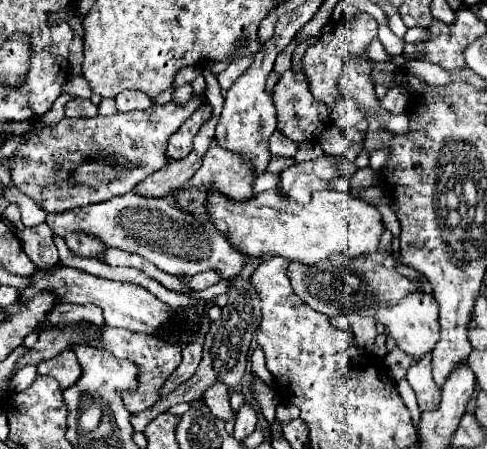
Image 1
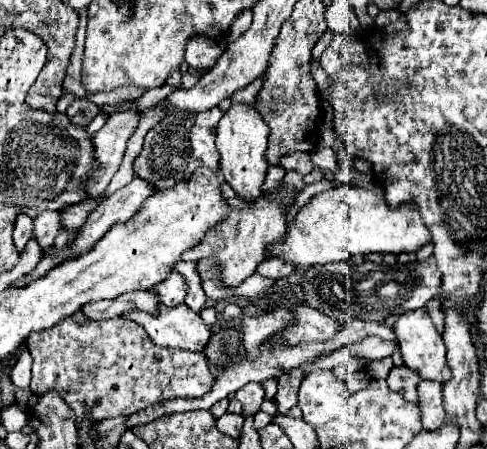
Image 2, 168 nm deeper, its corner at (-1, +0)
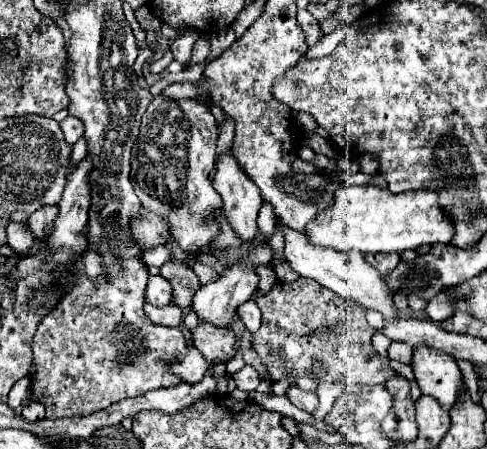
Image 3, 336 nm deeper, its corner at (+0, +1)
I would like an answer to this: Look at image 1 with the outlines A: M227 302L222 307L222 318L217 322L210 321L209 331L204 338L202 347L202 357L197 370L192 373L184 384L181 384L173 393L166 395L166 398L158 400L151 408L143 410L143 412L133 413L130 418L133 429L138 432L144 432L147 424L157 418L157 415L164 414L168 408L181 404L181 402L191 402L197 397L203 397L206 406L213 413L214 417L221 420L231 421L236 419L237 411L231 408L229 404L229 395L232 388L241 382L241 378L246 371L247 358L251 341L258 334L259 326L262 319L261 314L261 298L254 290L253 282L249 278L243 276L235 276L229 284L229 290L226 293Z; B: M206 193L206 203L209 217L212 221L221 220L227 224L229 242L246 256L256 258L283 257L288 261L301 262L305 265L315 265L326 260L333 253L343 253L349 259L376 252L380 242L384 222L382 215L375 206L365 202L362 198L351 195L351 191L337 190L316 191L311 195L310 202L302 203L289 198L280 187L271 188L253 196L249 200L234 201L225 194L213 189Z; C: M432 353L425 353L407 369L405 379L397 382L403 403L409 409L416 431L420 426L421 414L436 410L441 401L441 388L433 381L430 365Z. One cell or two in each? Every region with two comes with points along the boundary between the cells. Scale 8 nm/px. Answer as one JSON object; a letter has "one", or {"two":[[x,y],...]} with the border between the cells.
{"A":{"two":[[229,389],[222,382],[214,382],[202,396]]},"B":"one","C":{"two":[[406,378],[408,385],[414,392],[417,405],[422,412]]}}

